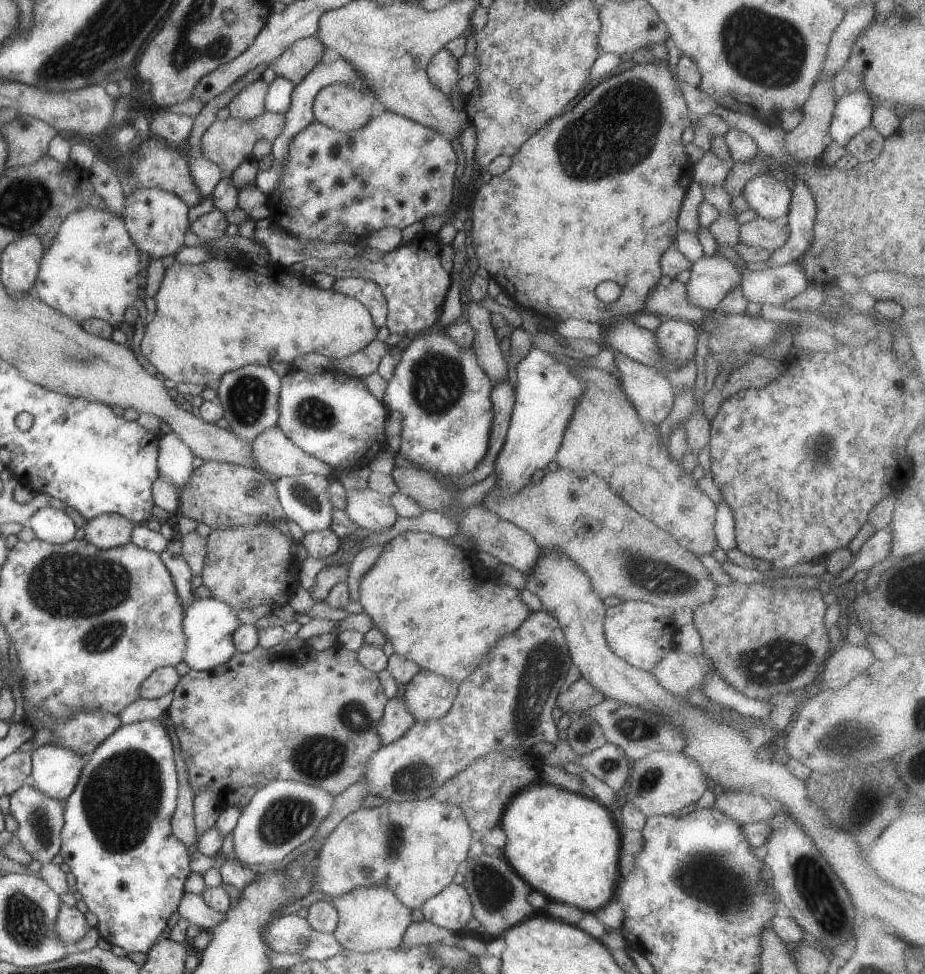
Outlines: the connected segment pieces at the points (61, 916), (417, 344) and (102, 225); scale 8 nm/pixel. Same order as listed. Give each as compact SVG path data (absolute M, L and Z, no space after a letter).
M61 903L55 917L54 931L69 952L75 950L75 942L85 936L85 932L89 930L91 925L93 925L93 921L89 916L77 911L76 907Z
M426 331L425 333L411 336L411 343L402 351L400 357L398 365L394 368L393 376L387 381L387 386L382 396L382 403L387 410L397 410L397 412L401 414L400 445L397 450L397 455L403 460L401 463L413 467L419 466L421 470L429 471L435 477L447 482L451 477L469 472L476 465L476 462L481 460L482 454L487 450L486 446L492 423L491 401L489 400L492 384L487 378L487 375L483 372L483 369L476 363L474 352L471 348L462 349L458 347L445 334L430 334Z
M97 204L81 205L79 210L72 211L59 225L51 246L48 246L41 258L36 281L30 290L49 308L64 314L67 318L79 323L82 320L96 318L108 322L112 328L123 322L123 312L131 306L135 297L142 291L142 280L138 273L139 254L134 242L125 230L121 217L109 210L99 210Z

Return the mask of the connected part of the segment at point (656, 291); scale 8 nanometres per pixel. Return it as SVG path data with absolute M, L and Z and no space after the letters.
M662 274L655 288L645 297L644 308L662 319L701 323L709 311L705 312L689 303L685 291L686 285Z

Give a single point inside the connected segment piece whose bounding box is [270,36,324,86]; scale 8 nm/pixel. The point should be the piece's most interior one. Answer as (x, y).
(295, 61)

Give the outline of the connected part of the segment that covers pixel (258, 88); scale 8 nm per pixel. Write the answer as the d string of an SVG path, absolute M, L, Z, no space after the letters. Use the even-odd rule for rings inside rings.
M261 78L255 79L241 87L226 104L229 116L250 121L259 116L264 110L264 98L267 94L268 84Z

